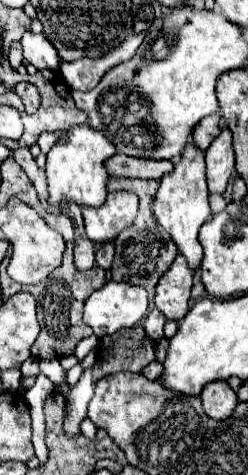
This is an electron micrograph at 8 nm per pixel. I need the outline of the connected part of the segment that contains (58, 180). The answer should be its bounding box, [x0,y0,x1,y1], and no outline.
[46,125,116,207]

